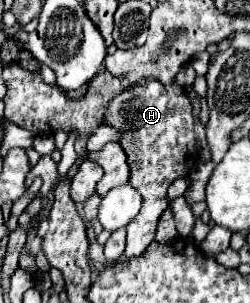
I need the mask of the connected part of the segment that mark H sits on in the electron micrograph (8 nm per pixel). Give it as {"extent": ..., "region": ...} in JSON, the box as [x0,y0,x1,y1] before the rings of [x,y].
{"extent":[103,77,197,257],"region":[[[147,77],[137,85],[123,89],[109,101],[109,107],[103,115],[103,123],[115,127],[121,137],[119,145],[127,155],[131,169],[129,183],[141,193],[143,205],[137,217],[127,225],[127,247],[125,255],[137,257],[147,249],[155,237],[157,221],[161,213],[169,207],[167,187],[177,179],[191,173],[191,167],[197,163],[197,139],[193,133],[193,113],[187,91],[177,85],[163,85],[159,79]]]}

